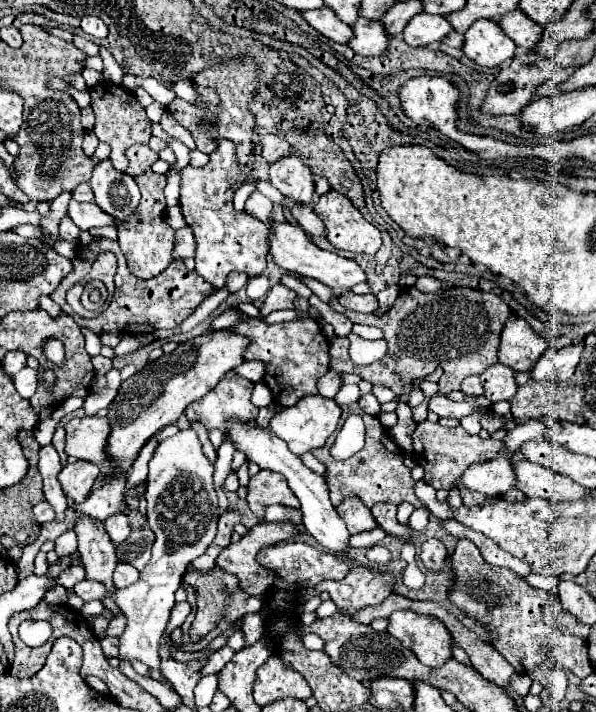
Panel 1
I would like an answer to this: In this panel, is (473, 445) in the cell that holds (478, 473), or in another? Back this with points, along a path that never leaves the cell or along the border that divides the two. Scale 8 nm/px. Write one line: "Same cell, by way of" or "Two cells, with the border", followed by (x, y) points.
Two cells, with the border (494, 497), (484, 492), (469, 490), (463, 484), (462, 477), (469, 466), (490, 462), (499, 456), (508, 454)

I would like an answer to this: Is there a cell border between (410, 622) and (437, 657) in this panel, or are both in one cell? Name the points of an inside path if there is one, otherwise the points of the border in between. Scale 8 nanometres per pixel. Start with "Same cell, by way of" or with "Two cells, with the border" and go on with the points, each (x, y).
Same cell, by way of (441, 654)

